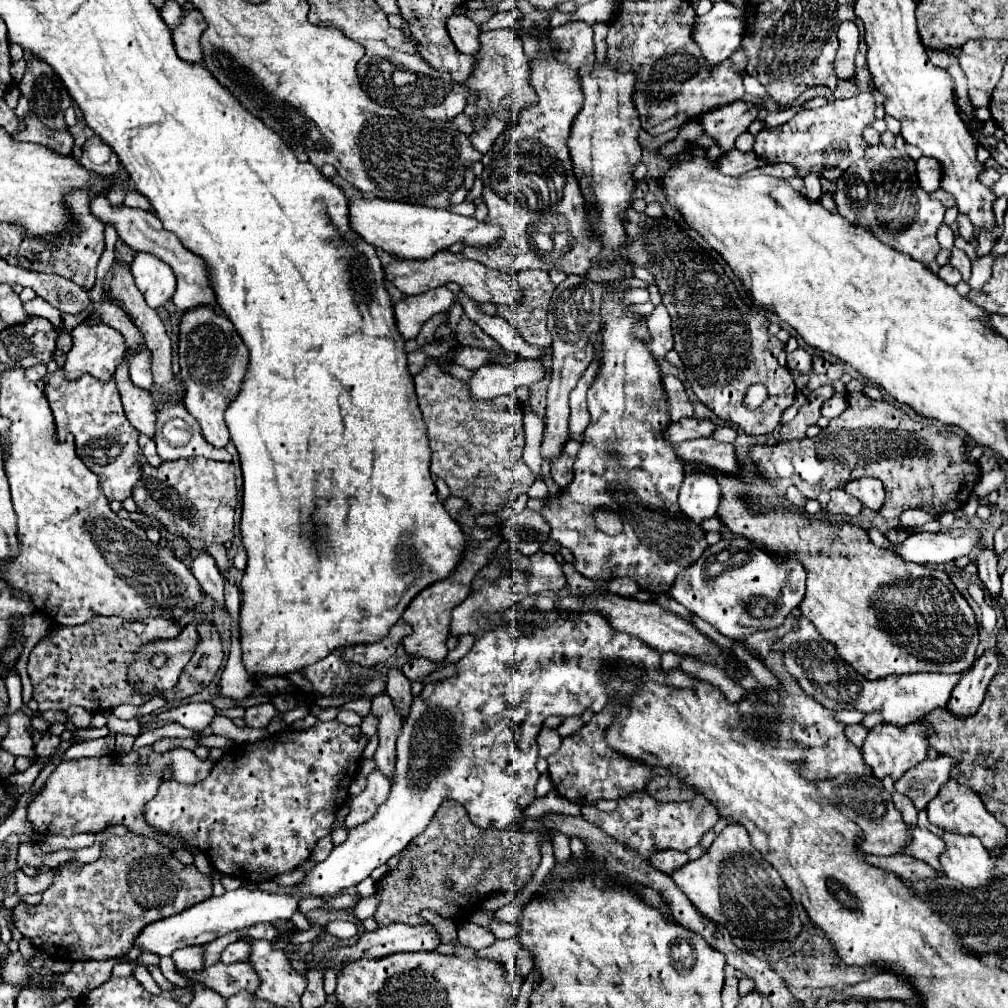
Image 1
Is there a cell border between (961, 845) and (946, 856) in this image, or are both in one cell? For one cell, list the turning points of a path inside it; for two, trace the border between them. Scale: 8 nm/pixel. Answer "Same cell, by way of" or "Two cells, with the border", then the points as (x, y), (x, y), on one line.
Same cell, by way of (964, 861), (950, 865), (945, 858)

